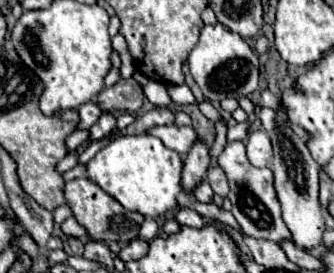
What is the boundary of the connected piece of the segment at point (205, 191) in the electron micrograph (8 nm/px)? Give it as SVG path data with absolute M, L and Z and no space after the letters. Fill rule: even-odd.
M204 180L204 182L200 182L200 186L196 188L194 198L196 198L198 202L202 202L202 204L208 204L208 202L212 202L212 196L214 196L214 192L212 192L210 184L208 184L206 180Z

